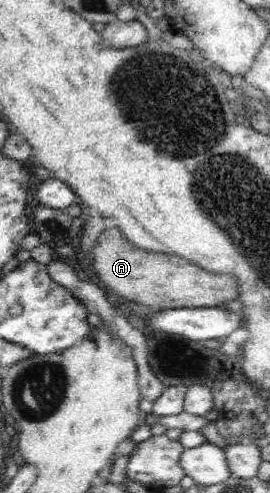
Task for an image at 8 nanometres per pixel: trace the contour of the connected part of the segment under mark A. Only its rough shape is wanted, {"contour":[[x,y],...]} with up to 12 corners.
{"contour":[[112,223],[92,254],[101,285],[159,309],[238,299],[235,277],[135,248]]}

